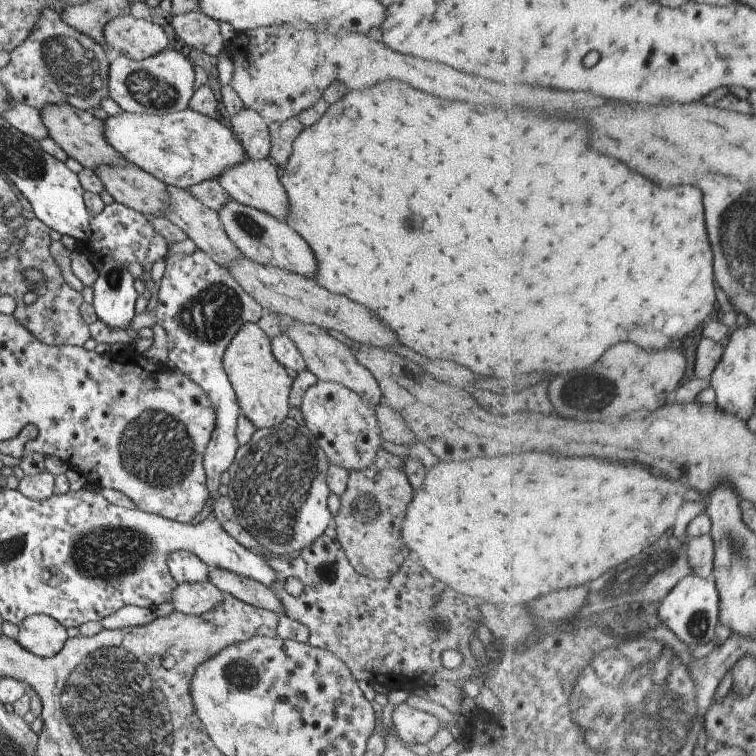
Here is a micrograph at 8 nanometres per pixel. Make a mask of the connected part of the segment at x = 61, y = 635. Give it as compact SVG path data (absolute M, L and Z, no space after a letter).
M31 615L17 625L16 641L26 651L40 657L57 654L68 639L65 627L47 615Z

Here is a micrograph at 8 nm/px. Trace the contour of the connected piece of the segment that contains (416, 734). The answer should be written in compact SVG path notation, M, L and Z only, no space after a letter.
M405 702L395 706L391 720L394 732L408 745L425 744L441 727L433 714L409 707Z

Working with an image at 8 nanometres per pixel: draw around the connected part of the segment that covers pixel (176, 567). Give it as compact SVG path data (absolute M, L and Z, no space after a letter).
M174 550L166 558L166 567L174 582L196 583L208 578L208 566L188 550Z

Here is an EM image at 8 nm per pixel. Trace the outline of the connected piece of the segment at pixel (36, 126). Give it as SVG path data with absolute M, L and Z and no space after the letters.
M15 103L7 112L1 113L11 126L21 134L29 135L37 142L48 136L47 129L37 109L27 105Z

